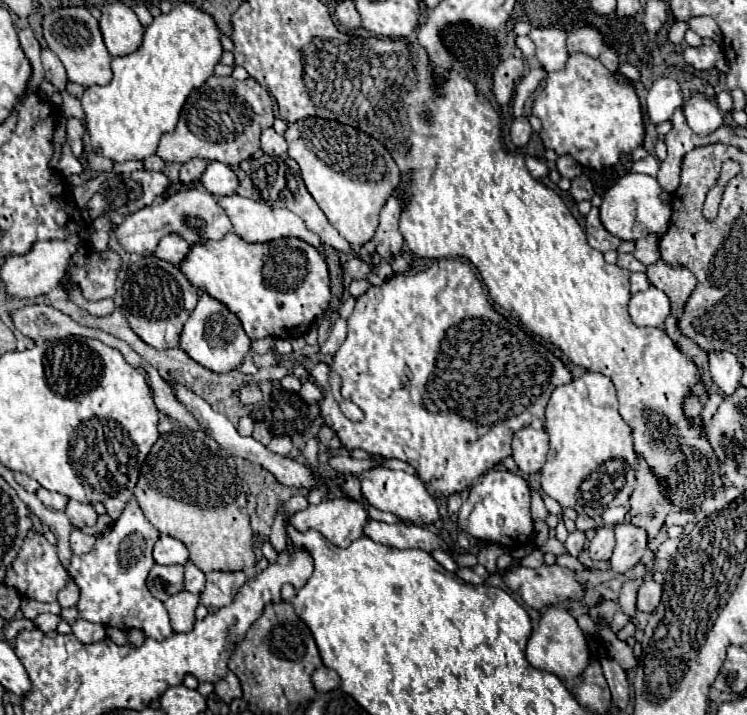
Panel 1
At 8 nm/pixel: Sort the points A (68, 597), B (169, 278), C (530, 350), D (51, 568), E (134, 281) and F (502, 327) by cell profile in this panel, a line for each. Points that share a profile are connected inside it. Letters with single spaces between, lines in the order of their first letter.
A
B E
C F
D

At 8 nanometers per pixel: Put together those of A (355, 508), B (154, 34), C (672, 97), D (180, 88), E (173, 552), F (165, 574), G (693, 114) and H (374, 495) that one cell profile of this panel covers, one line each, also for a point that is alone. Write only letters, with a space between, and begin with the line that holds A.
A
B D
C
E
F
G
H

